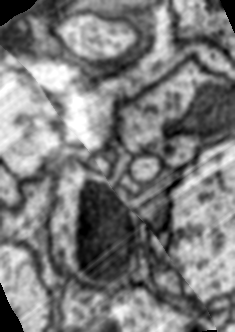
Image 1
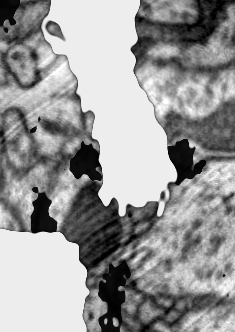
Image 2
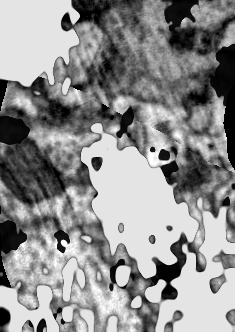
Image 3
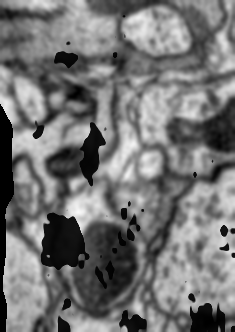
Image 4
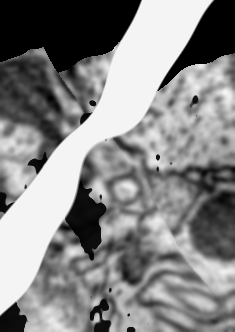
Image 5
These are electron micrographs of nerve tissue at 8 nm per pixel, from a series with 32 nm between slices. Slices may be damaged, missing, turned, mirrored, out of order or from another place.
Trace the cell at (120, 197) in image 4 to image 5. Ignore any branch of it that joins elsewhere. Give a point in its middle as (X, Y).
(173, 197)

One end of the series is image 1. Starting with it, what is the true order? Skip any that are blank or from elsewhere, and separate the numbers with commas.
1, 2, 4, 5, 3

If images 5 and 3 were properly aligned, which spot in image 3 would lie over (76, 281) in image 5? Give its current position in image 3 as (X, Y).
(143, 94)

